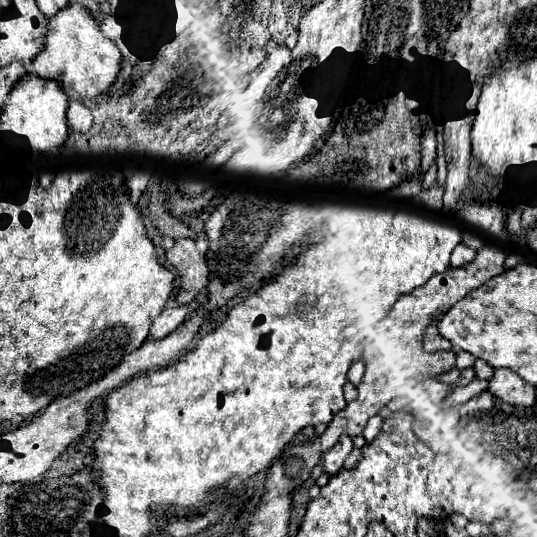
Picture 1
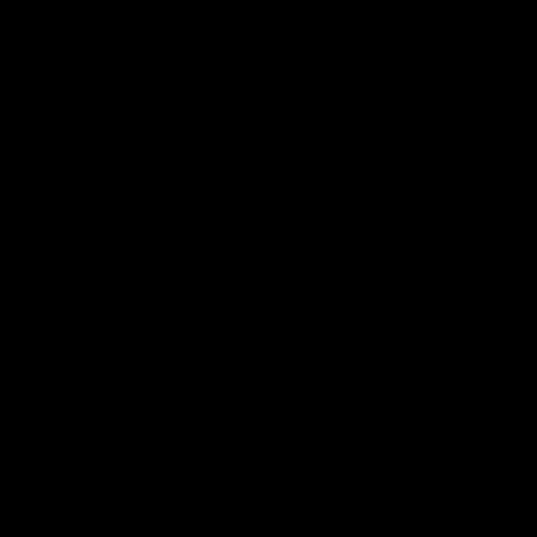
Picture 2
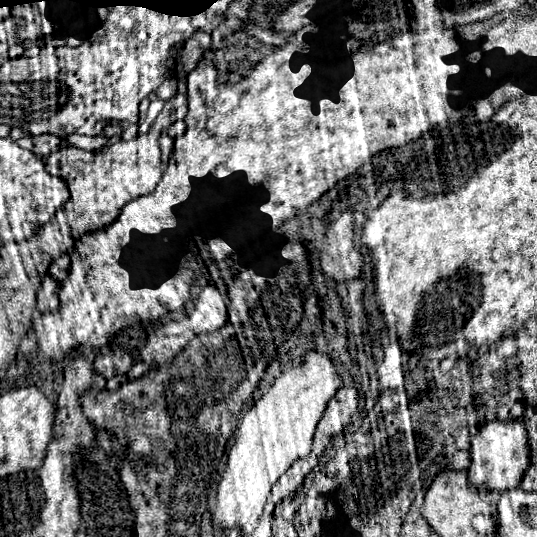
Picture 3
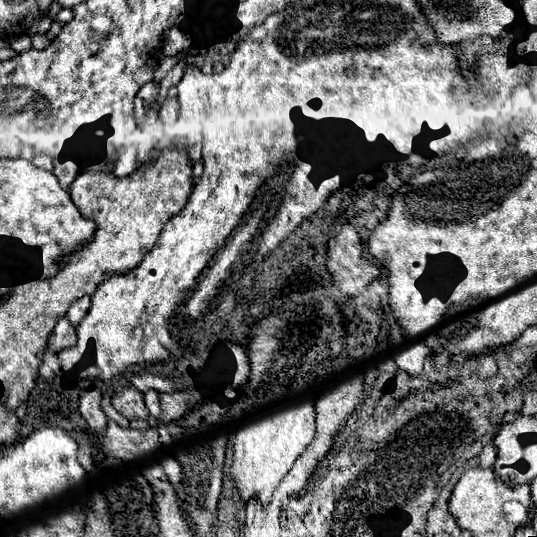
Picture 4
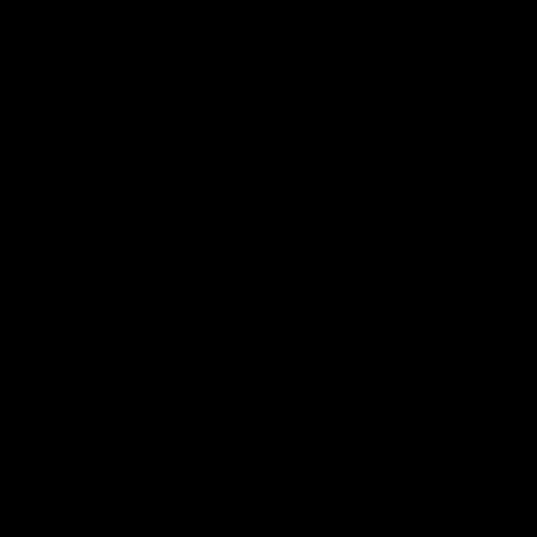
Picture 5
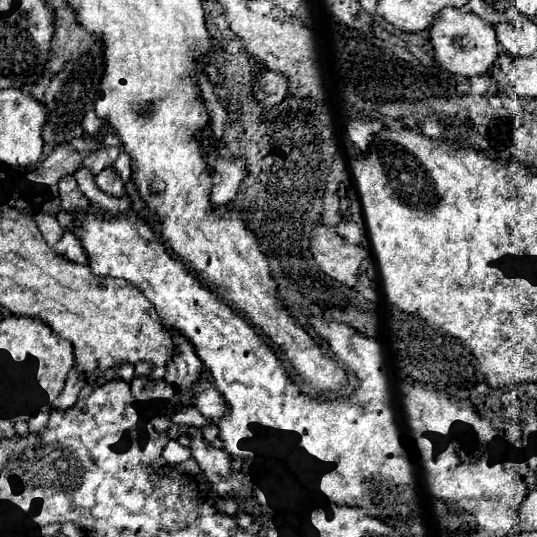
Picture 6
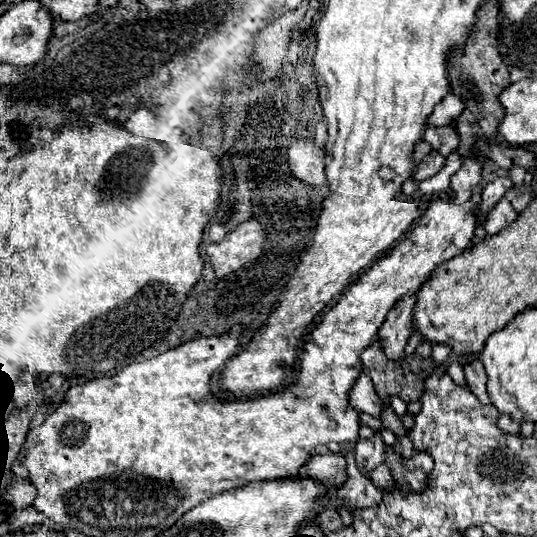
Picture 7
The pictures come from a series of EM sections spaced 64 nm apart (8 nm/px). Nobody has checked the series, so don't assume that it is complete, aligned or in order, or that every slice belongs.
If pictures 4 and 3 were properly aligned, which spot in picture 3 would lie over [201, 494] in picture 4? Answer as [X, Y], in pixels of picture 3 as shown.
[183, 515]

